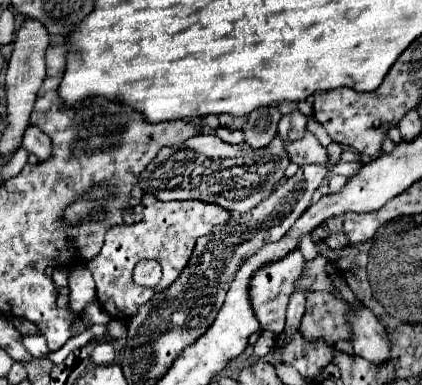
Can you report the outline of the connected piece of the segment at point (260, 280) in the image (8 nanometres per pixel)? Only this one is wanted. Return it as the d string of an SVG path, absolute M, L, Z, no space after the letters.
M291 251L291 255L287 255L287 259L279 259L279 263L269 263L269 265L261 267L257 271L257 275L251 279L251 289L249 289L251 305L261 323L261 329L269 329L275 335L283 333L287 303L289 303L291 293L297 287L299 277L303 275L303 269L305 269L305 259L303 259L301 251Z

